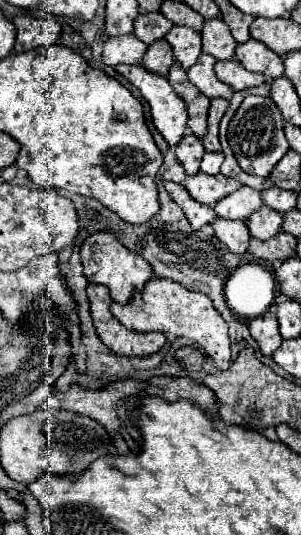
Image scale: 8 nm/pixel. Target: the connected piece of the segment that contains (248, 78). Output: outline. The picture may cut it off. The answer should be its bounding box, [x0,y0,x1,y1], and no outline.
[216,60,266,92]

